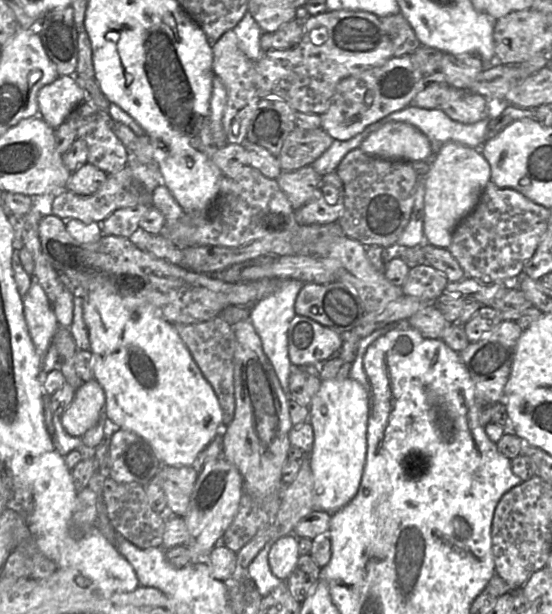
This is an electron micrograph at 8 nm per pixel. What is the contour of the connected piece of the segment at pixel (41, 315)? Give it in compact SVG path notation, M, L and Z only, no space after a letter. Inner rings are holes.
M33 278L28 292L23 297L23 312L30 337L43 362L60 324L45 291Z

